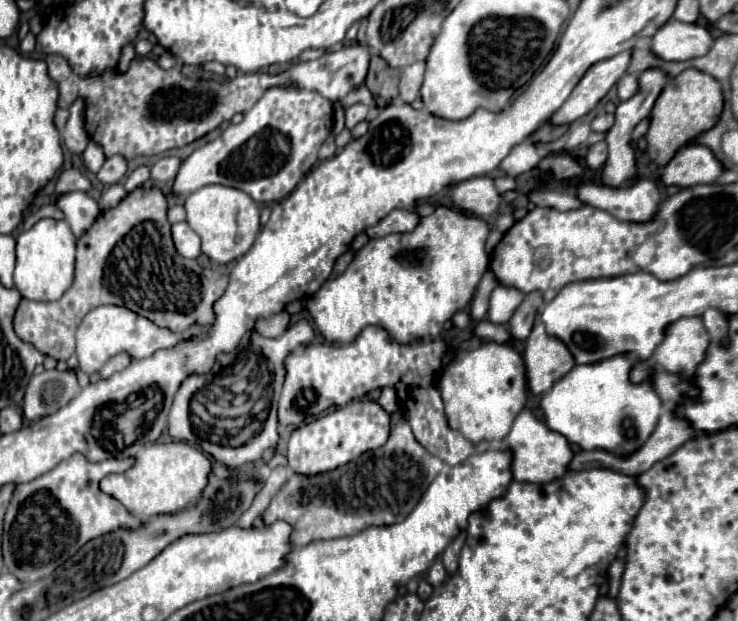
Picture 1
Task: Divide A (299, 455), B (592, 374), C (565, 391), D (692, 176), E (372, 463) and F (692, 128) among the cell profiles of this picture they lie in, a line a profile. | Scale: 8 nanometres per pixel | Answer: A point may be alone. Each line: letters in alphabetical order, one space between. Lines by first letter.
A
B C
D
E
F

